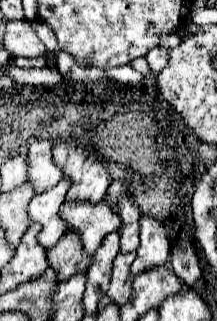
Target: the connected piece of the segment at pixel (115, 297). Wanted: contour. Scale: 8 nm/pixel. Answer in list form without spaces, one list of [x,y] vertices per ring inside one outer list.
[[[136,251],[132,253],[118,253],[118,257],[114,259],[114,267],[112,267],[112,283],[108,289],[108,297],[112,303],[124,305],[130,299],[132,293],[132,273],[130,273],[130,265],[136,259]]]

